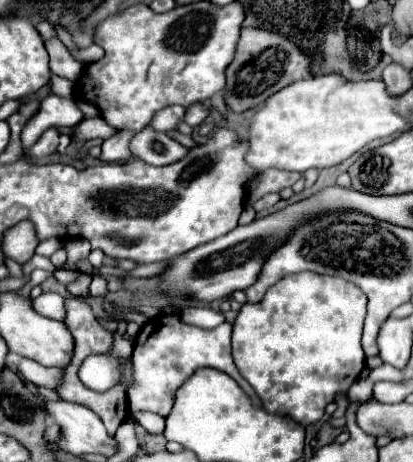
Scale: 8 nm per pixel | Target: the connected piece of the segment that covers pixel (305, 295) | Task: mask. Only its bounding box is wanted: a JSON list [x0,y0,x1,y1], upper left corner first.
[233,272,367,426]

